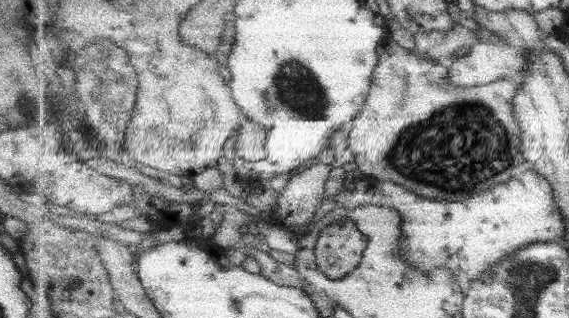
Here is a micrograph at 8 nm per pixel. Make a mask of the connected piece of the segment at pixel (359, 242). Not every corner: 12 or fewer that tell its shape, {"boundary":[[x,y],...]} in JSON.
{"boundary":[[349,216],[321,230],[318,269],[333,279],[360,265],[368,237]]}

